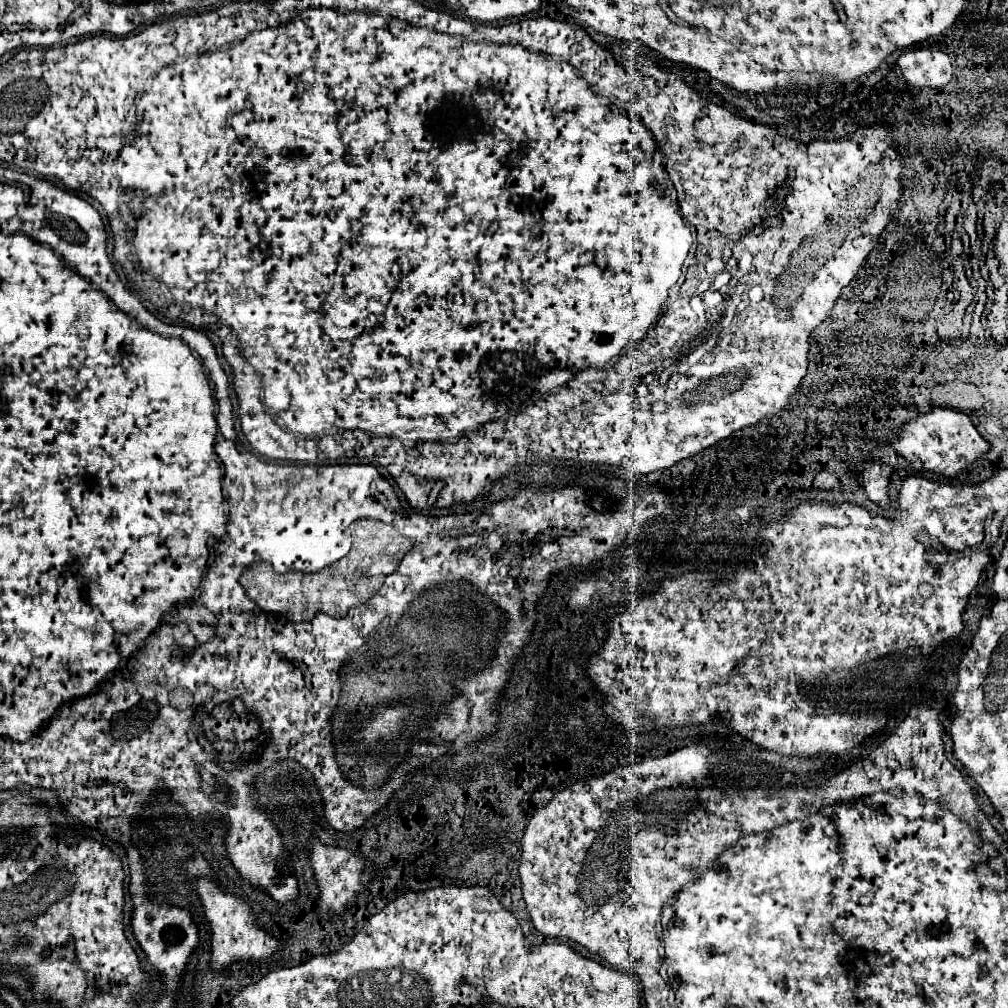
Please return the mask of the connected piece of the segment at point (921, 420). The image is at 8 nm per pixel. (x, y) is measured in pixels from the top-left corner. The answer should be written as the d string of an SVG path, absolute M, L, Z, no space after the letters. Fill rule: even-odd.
M933 406L927 414L921 414L911 422L903 422L899 430L895 430L895 434L897 440L891 442L889 446L901 458L905 458L915 472L935 472L949 478L965 472L973 462L977 462L989 450L989 442L981 438L971 418L951 408Z

